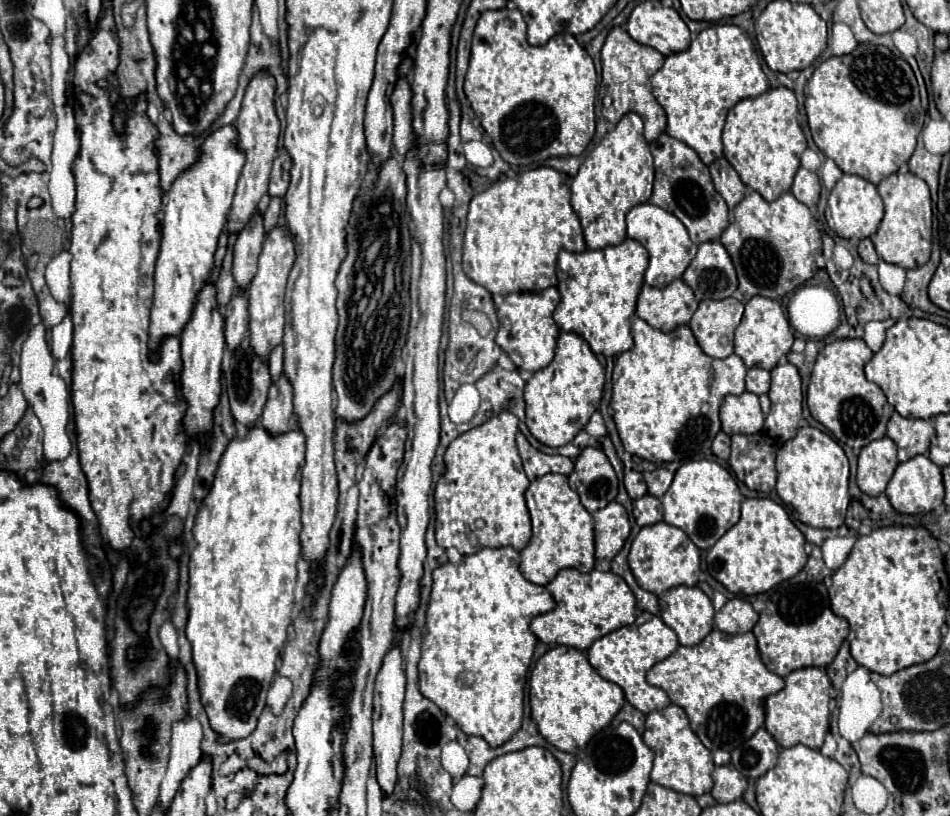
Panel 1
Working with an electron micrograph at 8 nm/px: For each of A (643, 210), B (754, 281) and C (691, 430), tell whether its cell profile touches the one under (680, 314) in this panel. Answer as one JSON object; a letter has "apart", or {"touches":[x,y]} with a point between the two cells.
{"A":{"touches":[662,286]},"B":"apart","C":{"touches":[658,328]}}

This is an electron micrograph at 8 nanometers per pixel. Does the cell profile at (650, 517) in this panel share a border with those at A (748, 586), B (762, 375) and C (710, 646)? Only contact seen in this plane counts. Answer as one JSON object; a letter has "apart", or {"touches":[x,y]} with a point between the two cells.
{"A":"apart","B":"apart","C":"apart"}

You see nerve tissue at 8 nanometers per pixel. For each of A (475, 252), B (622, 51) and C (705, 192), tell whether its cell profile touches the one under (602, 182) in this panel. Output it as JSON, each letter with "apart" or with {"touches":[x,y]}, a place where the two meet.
{"A":{"touches":[576,214]},"B":{"touches":[641,120]},"C":{"touches":[655,170]}}

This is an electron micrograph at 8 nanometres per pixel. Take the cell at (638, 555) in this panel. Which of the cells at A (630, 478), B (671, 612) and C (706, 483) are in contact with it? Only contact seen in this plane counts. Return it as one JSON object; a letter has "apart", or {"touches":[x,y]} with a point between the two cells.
{"A":"apart","B":{"touches":[677,586]},"C":{"touches":[683,532]}}

